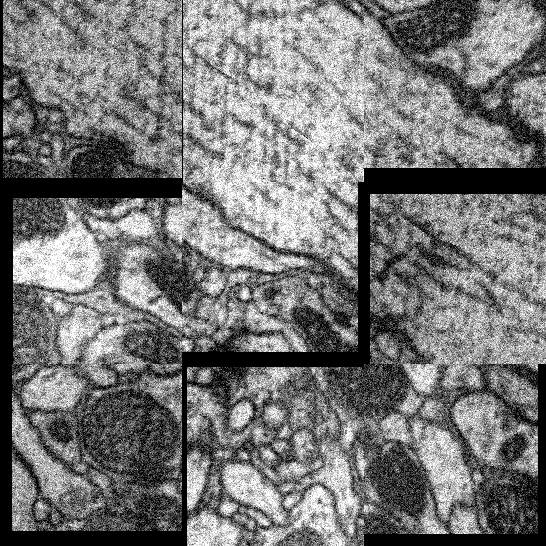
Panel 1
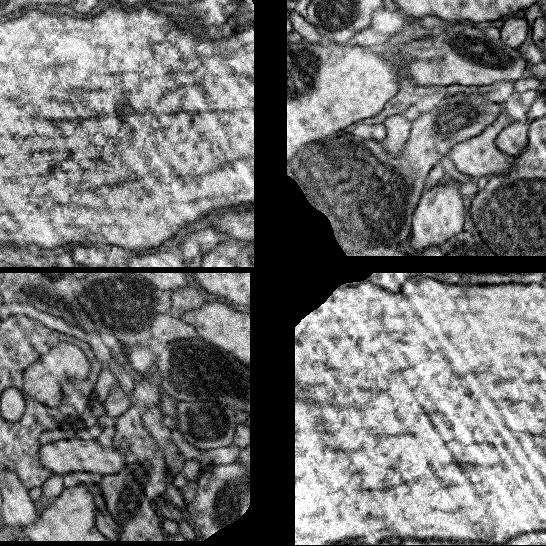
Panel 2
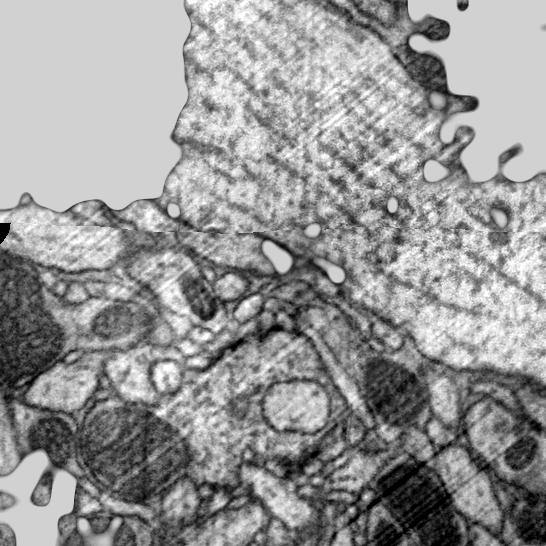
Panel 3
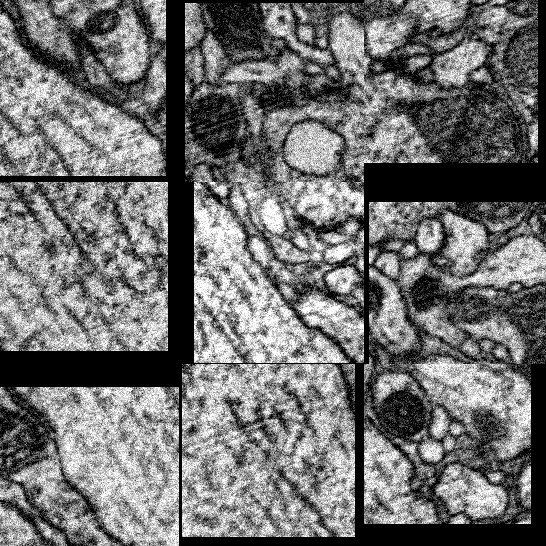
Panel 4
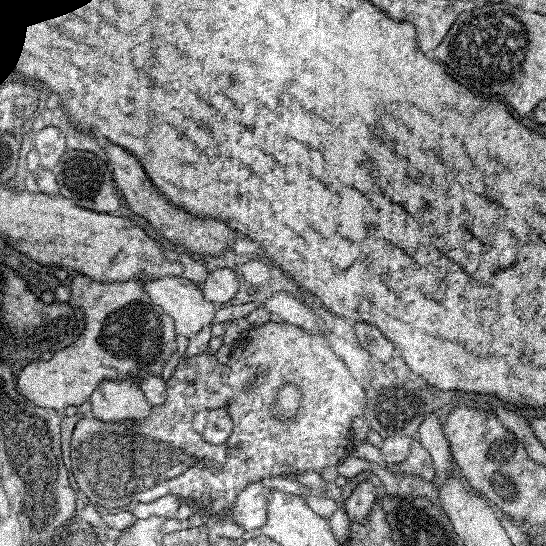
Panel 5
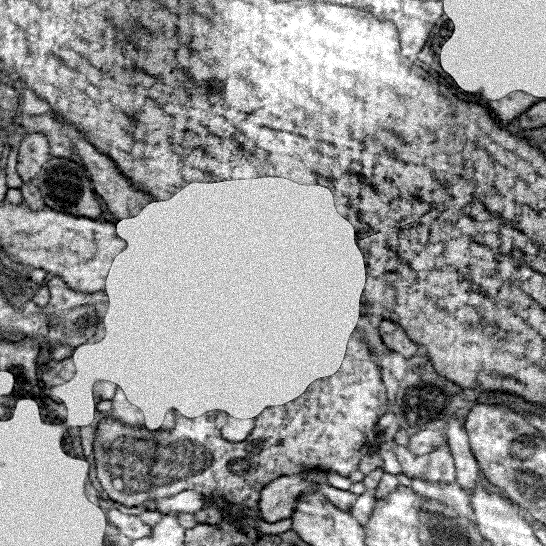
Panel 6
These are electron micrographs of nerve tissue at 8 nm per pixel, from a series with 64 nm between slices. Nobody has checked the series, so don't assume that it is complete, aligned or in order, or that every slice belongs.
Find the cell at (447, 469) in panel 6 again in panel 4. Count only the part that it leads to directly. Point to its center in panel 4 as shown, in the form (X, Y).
(193, 62)

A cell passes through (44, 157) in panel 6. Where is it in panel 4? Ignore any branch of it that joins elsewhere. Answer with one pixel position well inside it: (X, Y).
(430, 449)

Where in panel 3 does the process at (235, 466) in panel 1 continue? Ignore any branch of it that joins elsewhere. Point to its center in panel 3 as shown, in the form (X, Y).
(280, 496)

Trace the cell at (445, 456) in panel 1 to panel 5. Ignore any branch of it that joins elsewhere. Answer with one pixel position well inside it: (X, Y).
(479, 527)

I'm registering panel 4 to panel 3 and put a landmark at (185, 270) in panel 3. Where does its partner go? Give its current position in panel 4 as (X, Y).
(378, 333)

